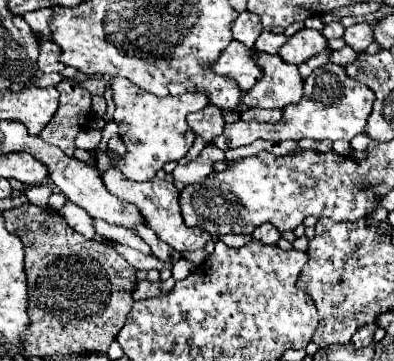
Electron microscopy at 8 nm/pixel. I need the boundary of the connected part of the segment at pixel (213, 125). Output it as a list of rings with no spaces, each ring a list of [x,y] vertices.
[[[212,104],[202,108],[200,112],[188,114],[186,120],[188,120],[188,126],[194,130],[194,134],[202,136],[206,142],[210,142],[214,136],[222,134],[222,130],[224,130],[222,110],[218,110],[218,106],[212,106]]]

